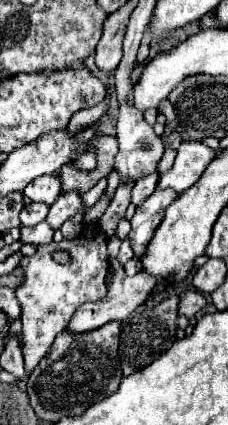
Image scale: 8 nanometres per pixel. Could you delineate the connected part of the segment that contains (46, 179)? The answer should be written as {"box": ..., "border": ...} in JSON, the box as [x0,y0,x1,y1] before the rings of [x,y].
{"box":[24,174,60,206],"border":[[[44,174],[36,180],[32,180],[24,196],[28,196],[32,202],[46,202],[48,206],[60,196],[60,176],[58,174]]]}

